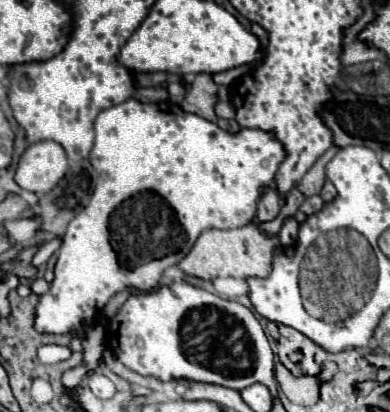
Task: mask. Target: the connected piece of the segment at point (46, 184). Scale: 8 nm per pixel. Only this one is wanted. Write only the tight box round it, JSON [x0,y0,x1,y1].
[16,141,68,193]

